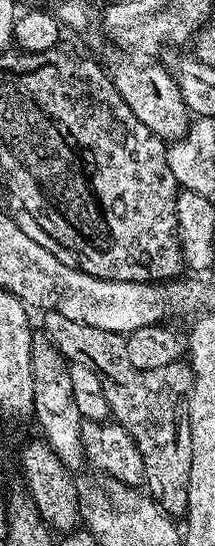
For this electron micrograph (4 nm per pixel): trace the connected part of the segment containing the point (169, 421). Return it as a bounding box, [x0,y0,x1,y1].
[41,310,194,516]

